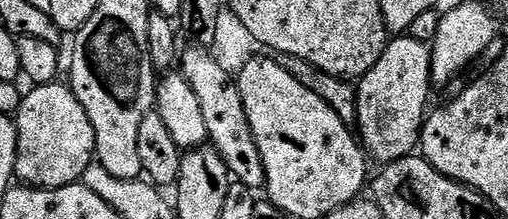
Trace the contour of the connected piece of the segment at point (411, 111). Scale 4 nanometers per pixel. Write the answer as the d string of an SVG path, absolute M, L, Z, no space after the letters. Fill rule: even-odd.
M410 34L396 35L377 58L377 66L361 77L355 89L357 136L372 161L392 164L420 147L423 122L429 112L427 95L431 91L430 47Z

